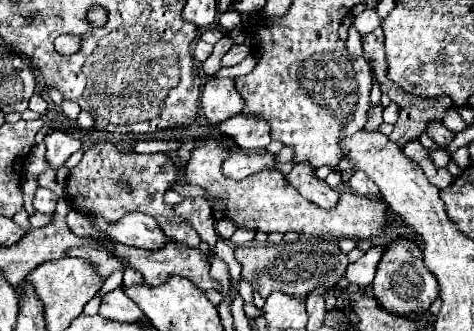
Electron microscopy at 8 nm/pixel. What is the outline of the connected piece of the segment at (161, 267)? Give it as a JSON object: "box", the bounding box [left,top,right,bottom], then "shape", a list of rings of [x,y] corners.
{"box":[112,240,216,290],"shape":[[[170,240],[168,246],[162,246],[160,250],[138,250],[138,248],[130,248],[130,246],[124,246],[124,244],[112,244],[114,250],[112,254],[120,260],[126,260],[130,268],[138,270],[142,276],[144,276],[144,282],[148,286],[158,286],[158,284],[164,284],[170,276],[182,276],[182,278],[188,278],[192,284],[196,284],[200,290],[208,290],[208,288],[216,288],[216,282],[210,278],[210,264],[206,262],[206,256],[196,250],[196,248],[190,248],[190,246],[184,246],[182,242],[176,242],[176,240]]]}

